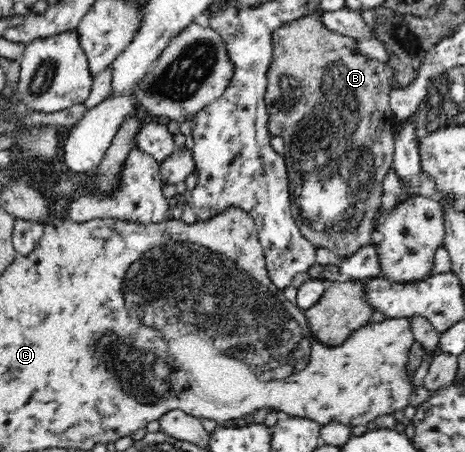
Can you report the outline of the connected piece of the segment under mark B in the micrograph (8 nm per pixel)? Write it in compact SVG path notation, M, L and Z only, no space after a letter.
M312 16L273 32L273 57L264 99L270 111L271 135L285 140L283 155L288 168L293 219L299 232L315 248L326 248L333 260L343 260L371 242L385 174L394 159L397 118L389 102L392 88L387 65L362 54L353 38L328 30L318 17Z

